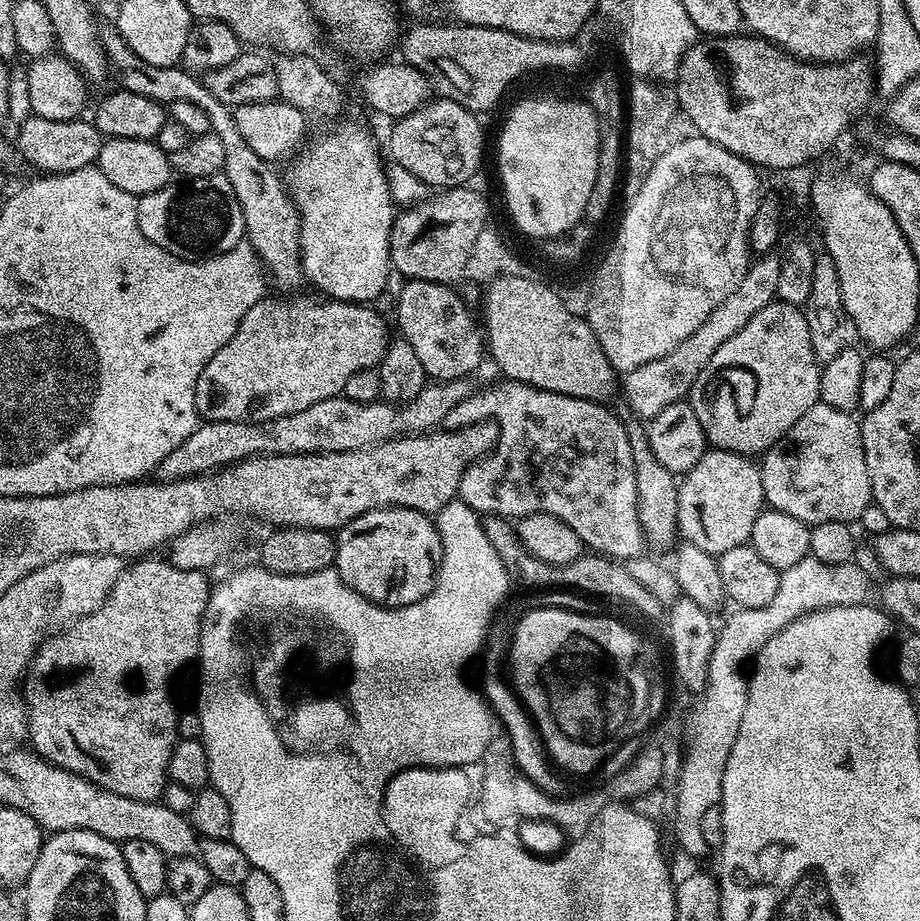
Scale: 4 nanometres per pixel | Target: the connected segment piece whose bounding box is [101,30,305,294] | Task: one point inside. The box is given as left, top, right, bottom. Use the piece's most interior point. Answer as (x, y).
(271, 221)

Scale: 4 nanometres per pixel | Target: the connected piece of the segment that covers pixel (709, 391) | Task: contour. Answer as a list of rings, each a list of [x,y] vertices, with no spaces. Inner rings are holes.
[[[795,304],[762,306],[734,338],[702,366],[686,400],[702,422],[709,445],[721,452],[763,454],[773,448],[820,398],[821,361],[810,346],[810,326]]]

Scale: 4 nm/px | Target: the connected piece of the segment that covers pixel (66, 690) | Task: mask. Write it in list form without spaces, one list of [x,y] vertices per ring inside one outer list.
[[[140,558],[125,567],[124,573],[120,575],[118,582],[114,582],[110,594],[98,606],[98,610],[94,610],[89,616],[82,616],[79,620],[71,621],[63,630],[57,631],[60,632],[57,636],[49,635],[41,643],[23,677],[22,699],[28,713],[27,739],[32,740],[33,746],[36,747],[33,748],[35,755],[47,760],[49,764],[56,764],[59,768],[70,770],[114,794],[122,794],[132,799],[159,801],[163,797],[165,785],[169,782],[168,763],[178,739],[178,709],[176,710],[172,705],[172,692],[168,689],[168,683],[179,668],[186,667],[191,660],[193,663],[199,657],[200,622],[204,618],[204,611],[208,605],[210,583],[208,584],[207,575],[204,572],[184,570],[174,566],[167,559],[148,559],[152,558]]]

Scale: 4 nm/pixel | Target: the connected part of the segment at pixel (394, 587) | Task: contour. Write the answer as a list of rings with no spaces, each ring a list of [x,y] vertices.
[[[375,508],[344,525],[343,528],[335,533],[334,539],[336,544],[334,567],[342,578],[342,582],[346,586],[350,586],[358,594],[362,594],[362,598],[366,598],[371,604],[379,604],[381,609],[395,610],[402,606],[410,606],[414,602],[426,598],[426,594],[430,594],[436,584],[436,571],[440,569],[440,560],[444,557],[444,547],[440,541],[440,535],[436,529],[433,517],[429,513],[419,512],[413,508]]]

